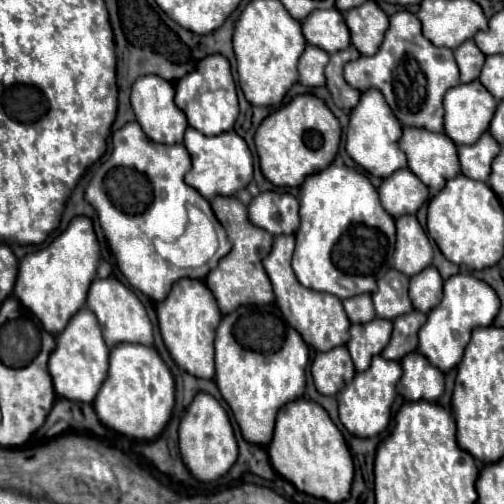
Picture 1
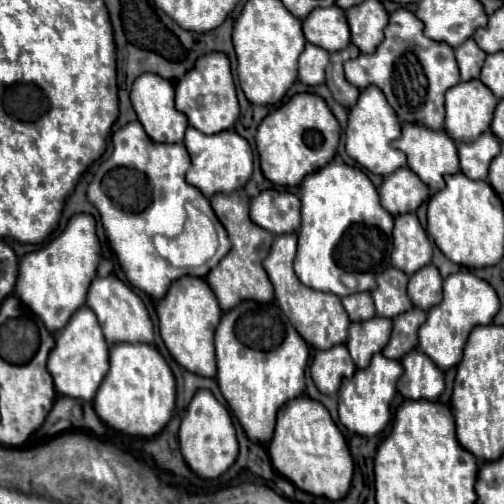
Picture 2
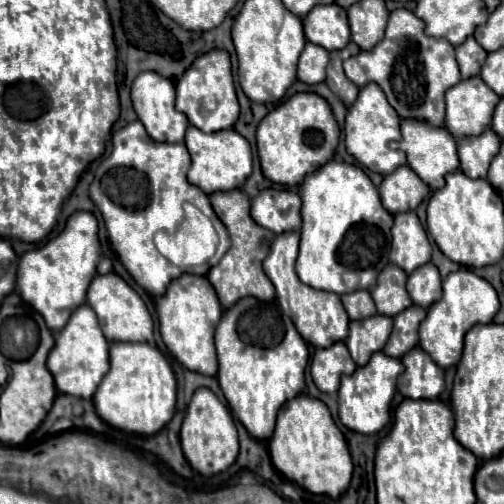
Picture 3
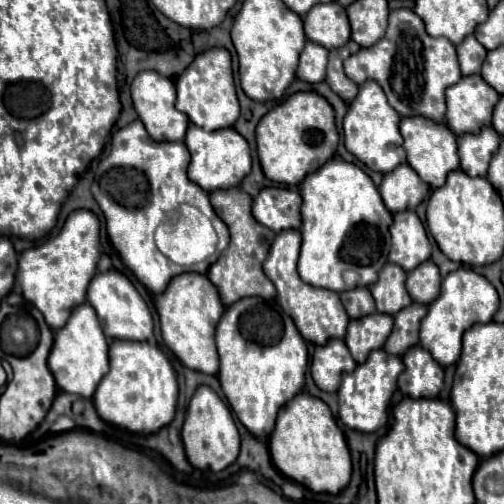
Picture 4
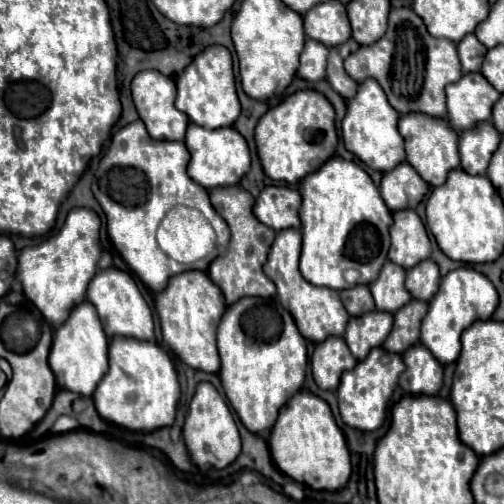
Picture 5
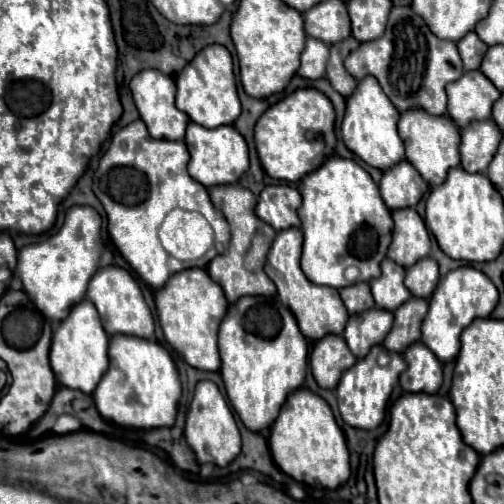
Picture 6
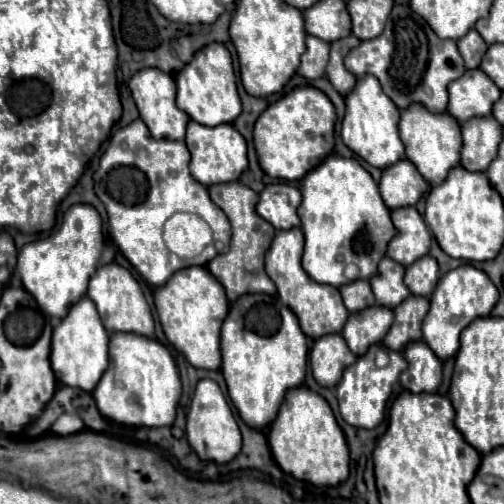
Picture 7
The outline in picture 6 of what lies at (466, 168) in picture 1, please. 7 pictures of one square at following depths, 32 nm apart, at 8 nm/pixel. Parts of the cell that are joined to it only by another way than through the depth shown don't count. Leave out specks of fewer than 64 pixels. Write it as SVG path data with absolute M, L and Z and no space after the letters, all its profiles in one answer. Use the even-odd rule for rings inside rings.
M492 118L488 120L472 120L462 128L462 168L466 172L486 172L492 156L496 156L496 148L502 140L500 128Z

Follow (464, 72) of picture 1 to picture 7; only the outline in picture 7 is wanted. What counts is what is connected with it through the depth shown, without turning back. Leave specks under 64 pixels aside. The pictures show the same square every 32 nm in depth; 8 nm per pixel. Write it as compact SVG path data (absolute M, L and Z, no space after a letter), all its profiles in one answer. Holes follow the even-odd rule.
M472 28L466 36L458 40L458 50L466 62L466 68L478 68L484 52L488 50L488 44L482 40L482 36Z

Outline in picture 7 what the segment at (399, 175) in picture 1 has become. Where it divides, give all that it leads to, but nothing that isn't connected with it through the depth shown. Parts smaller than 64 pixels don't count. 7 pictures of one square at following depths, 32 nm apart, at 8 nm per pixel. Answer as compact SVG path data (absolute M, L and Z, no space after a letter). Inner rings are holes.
M406 158L386 168L380 178L380 194L388 208L414 206L428 188L430 184L420 176L420 172L416 172L416 166Z

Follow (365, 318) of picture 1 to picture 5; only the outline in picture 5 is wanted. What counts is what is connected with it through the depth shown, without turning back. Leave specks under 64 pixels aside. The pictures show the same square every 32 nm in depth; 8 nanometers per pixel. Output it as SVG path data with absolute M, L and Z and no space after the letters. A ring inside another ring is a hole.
M358 284L348 290L342 290L340 298L342 298L350 316L358 316L358 314L374 310L374 300L372 300L370 288L366 284Z

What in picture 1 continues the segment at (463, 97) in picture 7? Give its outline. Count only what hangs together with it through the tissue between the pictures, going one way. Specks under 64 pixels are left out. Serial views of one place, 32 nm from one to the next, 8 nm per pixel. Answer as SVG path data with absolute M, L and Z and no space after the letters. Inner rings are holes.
M474 80L472 84L458 84L450 88L444 96L444 132L454 144L472 144L476 136L484 134L488 130L488 124L496 110L496 98L480 84L480 80Z

